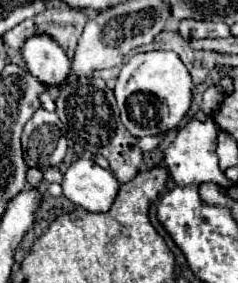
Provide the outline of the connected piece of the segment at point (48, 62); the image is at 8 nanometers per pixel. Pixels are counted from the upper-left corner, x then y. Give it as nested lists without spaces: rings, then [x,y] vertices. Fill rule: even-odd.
[[[35,34],[27,38],[21,46],[21,54],[27,70],[47,84],[63,82],[63,78],[67,78],[67,70],[71,70],[65,50],[49,34]]]

